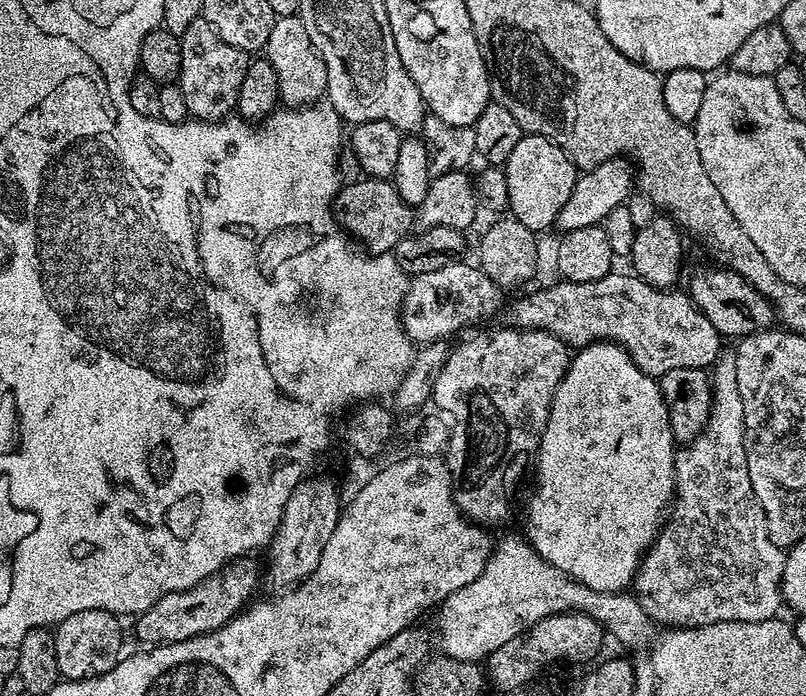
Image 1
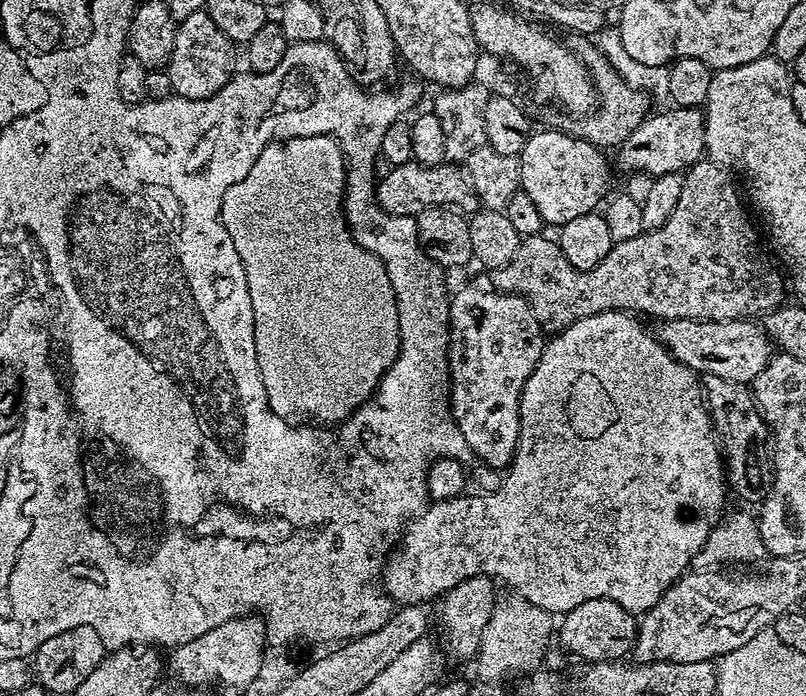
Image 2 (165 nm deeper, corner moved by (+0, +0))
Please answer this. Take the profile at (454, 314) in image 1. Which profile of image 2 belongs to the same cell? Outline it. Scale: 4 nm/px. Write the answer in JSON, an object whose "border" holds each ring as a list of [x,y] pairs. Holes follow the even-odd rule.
{"border":[[[701,158],[684,172],[682,194],[678,197],[678,206],[674,206],[674,214],[670,214],[662,226],[649,228],[638,238],[630,238],[630,242],[613,244],[610,254],[606,254],[598,266],[590,266],[590,270],[570,266],[555,239],[547,240],[544,234],[525,236],[514,258],[510,258],[506,266],[495,269],[495,287],[502,292],[523,296],[534,318],[538,318],[541,329],[548,334],[566,330],[587,316],[613,310],[623,310],[641,317],[657,316],[660,322],[682,318],[742,320],[773,312],[785,303],[786,280],[782,272],[780,277],[779,270],[768,261],[760,245],[760,236],[740,205],[741,193],[738,188],[736,193],[731,179],[729,169],[715,164],[713,160]]]}

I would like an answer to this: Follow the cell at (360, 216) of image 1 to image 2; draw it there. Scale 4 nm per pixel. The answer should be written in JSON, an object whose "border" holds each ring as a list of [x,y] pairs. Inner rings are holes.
{"border":[[[415,162],[403,164],[397,168],[389,167],[388,173],[381,175],[376,181],[376,203],[390,214],[399,216],[418,215],[427,208],[443,208],[451,206],[465,214],[477,211],[476,191],[463,171],[460,172],[455,163],[445,162],[429,168]]]}

